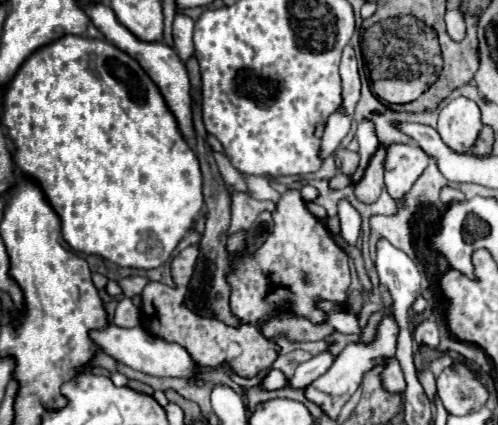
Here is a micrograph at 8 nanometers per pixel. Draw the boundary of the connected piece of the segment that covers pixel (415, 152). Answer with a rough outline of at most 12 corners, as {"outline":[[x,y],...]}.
{"outline":[[418,144],[386,146],[384,184],[402,198],[430,164]]}

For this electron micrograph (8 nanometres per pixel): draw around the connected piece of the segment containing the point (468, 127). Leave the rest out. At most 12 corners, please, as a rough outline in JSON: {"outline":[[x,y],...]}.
{"outline":[[468,98],[440,110],[436,130],[452,150],[474,148],[480,108]]}

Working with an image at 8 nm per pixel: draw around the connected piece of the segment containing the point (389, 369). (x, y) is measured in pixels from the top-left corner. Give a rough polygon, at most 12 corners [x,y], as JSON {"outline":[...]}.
{"outline":[[396,360],[384,368],[384,388],[394,392],[394,384],[404,388],[402,372],[394,372]]}

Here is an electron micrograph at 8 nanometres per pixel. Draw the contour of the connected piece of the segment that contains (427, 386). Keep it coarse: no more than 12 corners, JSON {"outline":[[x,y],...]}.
{"outline":[[430,370],[418,372],[428,398],[436,400],[436,378]]}

